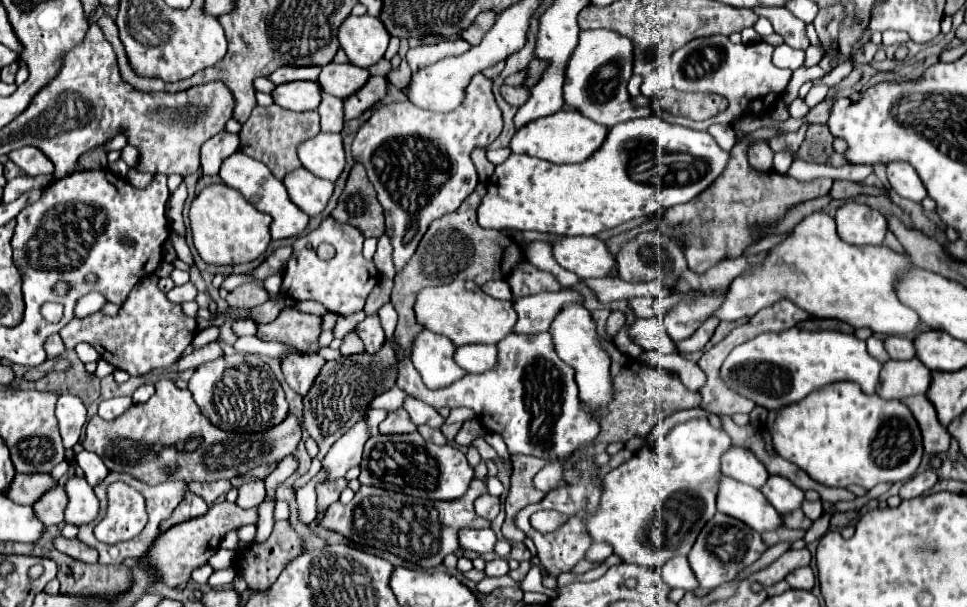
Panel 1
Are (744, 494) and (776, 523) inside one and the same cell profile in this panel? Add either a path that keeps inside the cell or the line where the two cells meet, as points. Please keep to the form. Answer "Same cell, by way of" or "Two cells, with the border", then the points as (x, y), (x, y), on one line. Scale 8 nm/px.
Same cell, by way of (757, 517)

